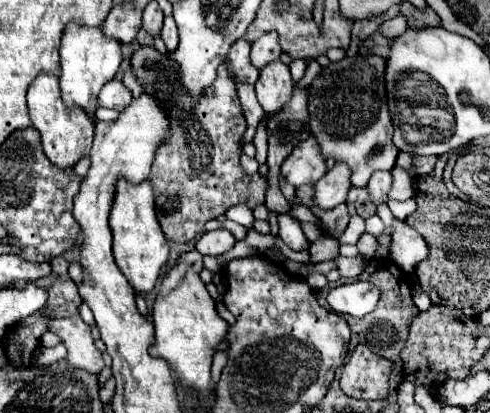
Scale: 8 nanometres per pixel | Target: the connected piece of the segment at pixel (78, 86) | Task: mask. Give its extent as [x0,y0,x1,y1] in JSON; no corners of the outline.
[60,23,122,117]

